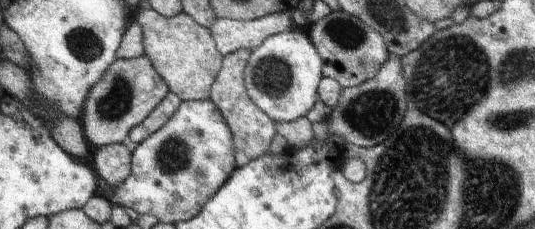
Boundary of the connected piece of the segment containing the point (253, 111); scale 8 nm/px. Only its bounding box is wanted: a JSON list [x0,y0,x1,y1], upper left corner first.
[210,49,277,167]

